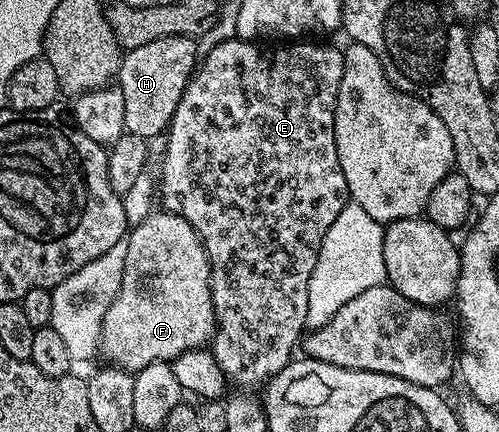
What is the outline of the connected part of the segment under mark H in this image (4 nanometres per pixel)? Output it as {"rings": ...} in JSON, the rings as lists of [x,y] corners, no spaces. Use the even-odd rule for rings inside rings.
{"rings":[[[162,36],[162,40],[150,40],[142,48],[127,51],[120,59],[118,75],[122,104],[126,104],[125,131],[146,140],[159,139],[167,131],[197,65],[197,39],[186,36]]]}

